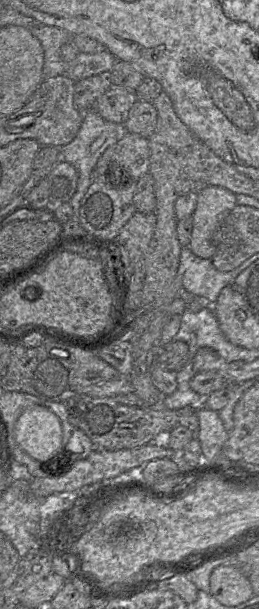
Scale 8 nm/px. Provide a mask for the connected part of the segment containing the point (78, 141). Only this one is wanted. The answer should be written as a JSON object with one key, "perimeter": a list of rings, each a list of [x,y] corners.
{"perimeter":[[[95,110],[83,113],[83,121],[75,139],[68,145],[58,148],[60,161],[72,164],[78,172],[77,190],[70,201],[74,216],[78,216],[81,201],[92,183],[92,172],[102,154],[123,135],[123,124],[116,124],[102,118]]]}

